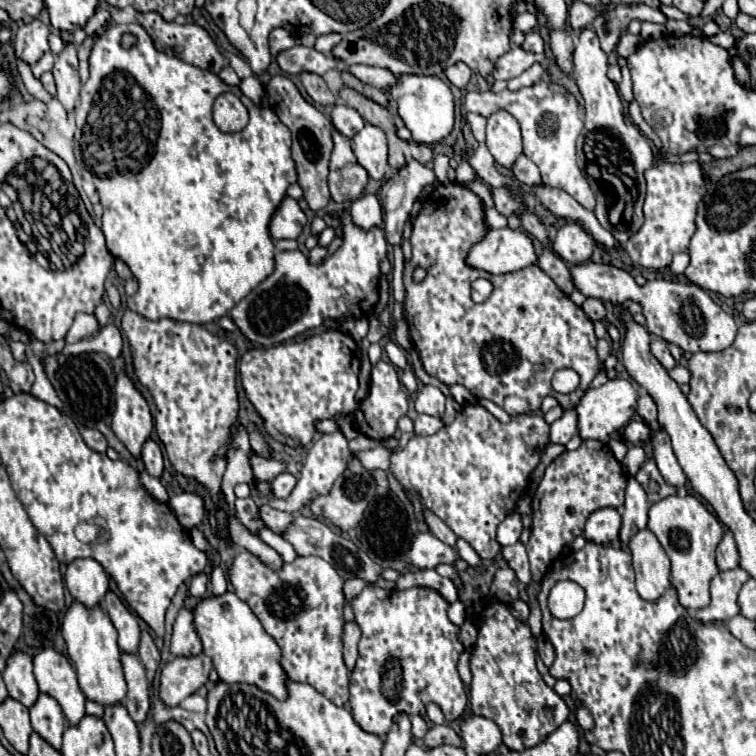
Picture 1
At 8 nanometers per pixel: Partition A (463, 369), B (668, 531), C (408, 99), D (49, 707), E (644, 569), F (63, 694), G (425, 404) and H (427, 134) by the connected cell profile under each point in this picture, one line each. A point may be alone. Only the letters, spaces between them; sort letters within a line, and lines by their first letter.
A
B
C H
D
E
F
G

